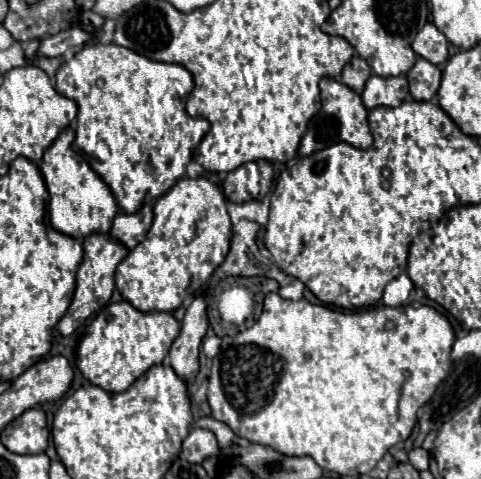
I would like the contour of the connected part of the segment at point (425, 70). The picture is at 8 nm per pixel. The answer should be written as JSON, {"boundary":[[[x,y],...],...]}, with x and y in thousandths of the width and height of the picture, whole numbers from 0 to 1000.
{"boundary":[[[869,121],[852,146],[852,196],[861,209],[898,209],[915,184],[919,150],[911,138],[881,121]]]}

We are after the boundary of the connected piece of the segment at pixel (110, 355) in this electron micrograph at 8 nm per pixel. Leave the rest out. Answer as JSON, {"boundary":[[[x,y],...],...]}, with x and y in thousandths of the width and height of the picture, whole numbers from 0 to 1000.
{"boundary":[[[270,630],[220,635],[179,685],[158,731],[158,760],[179,793],[220,818],[262,818],[316,764],[341,756],[370,693],[374,676],[353,651],[291,651]]]}

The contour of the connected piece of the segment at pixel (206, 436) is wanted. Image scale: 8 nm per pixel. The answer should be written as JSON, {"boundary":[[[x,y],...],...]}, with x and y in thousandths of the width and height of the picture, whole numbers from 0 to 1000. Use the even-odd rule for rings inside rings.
{"boundary":[[[403,894],[378,923],[378,948],[395,965],[420,965],[437,952],[449,952],[453,935],[449,910],[424,894]]]}

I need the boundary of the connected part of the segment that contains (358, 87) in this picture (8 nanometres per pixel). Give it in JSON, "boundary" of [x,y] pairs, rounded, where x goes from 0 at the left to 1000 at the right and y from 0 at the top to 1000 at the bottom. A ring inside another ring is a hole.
{"boundary":[[[736,117],[719,142],[711,146],[711,159],[707,159],[707,171],[719,175],[723,184],[732,184],[736,192],[753,196],[757,180],[761,180],[761,167],[773,159],[773,142],[761,134],[761,125],[753,125],[748,117]]]}

